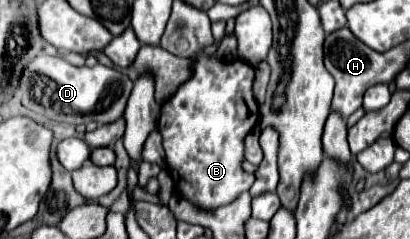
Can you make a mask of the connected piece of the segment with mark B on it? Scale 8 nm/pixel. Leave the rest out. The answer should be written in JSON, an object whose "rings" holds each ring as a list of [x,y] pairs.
{"rings":[[[207,55],[199,57],[193,65],[193,75],[179,87],[179,91],[161,107],[159,133],[163,135],[163,149],[167,153],[167,167],[175,181],[175,189],[181,197],[193,201],[203,209],[213,209],[231,203],[239,193],[247,191],[253,185],[253,175],[241,169],[243,161],[243,139],[259,121],[259,107],[253,97],[253,67],[235,59],[235,61],[217,61]]]}

